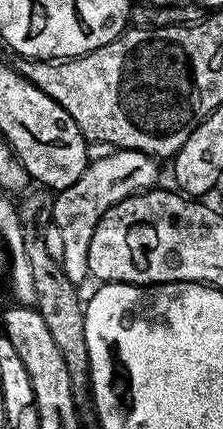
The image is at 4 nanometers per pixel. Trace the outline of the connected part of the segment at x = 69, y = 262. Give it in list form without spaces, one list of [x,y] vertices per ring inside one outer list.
[[[120,149],[110,153],[114,154],[106,154],[95,162],[93,159],[80,176],[80,180],[76,180],[76,184],[72,184],[67,190],[57,191],[54,200],[52,225],[60,228],[64,239],[64,256],[61,261],[64,276],[68,276],[68,280],[72,280],[72,284],[77,287],[83,285],[82,281],[85,278],[91,277],[88,268],[88,248],[92,244],[92,232],[96,232],[96,224],[100,224],[106,211],[111,206],[120,204],[122,198],[131,198],[133,194],[142,194],[159,185],[159,163],[149,154],[139,150]]]

